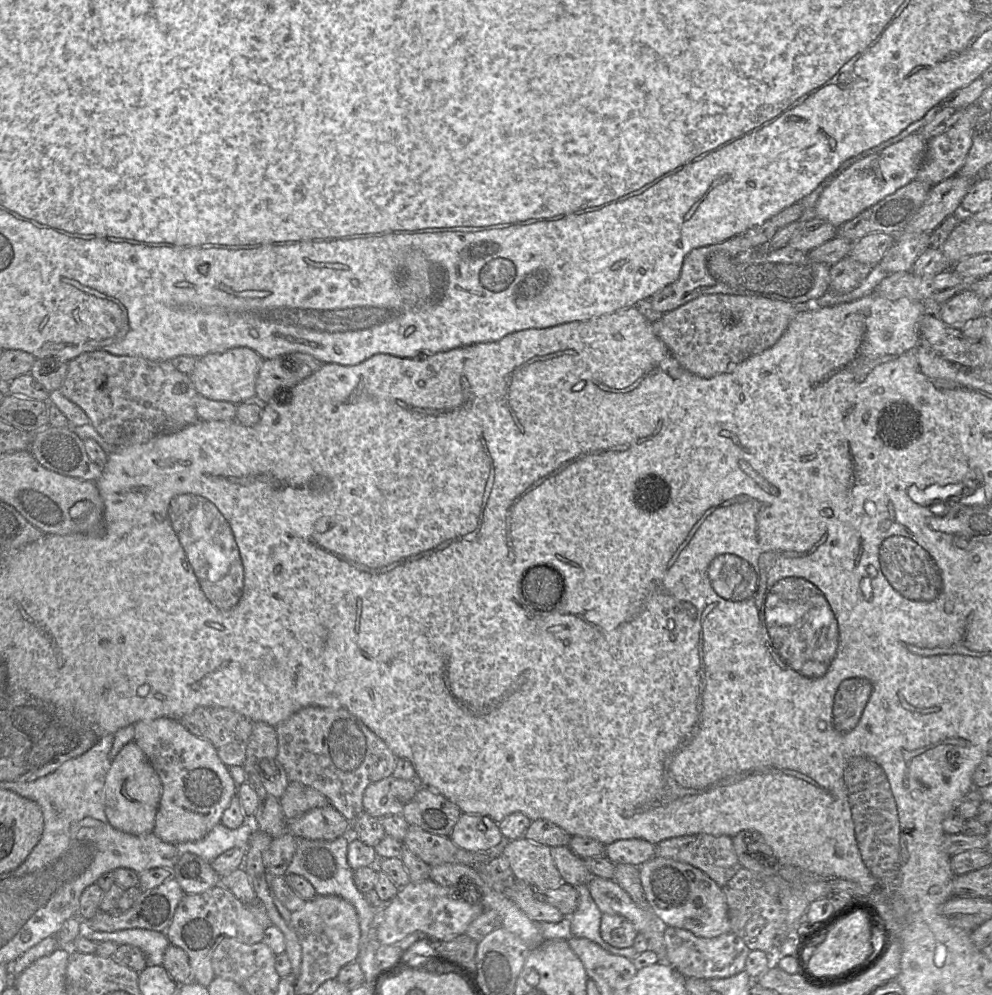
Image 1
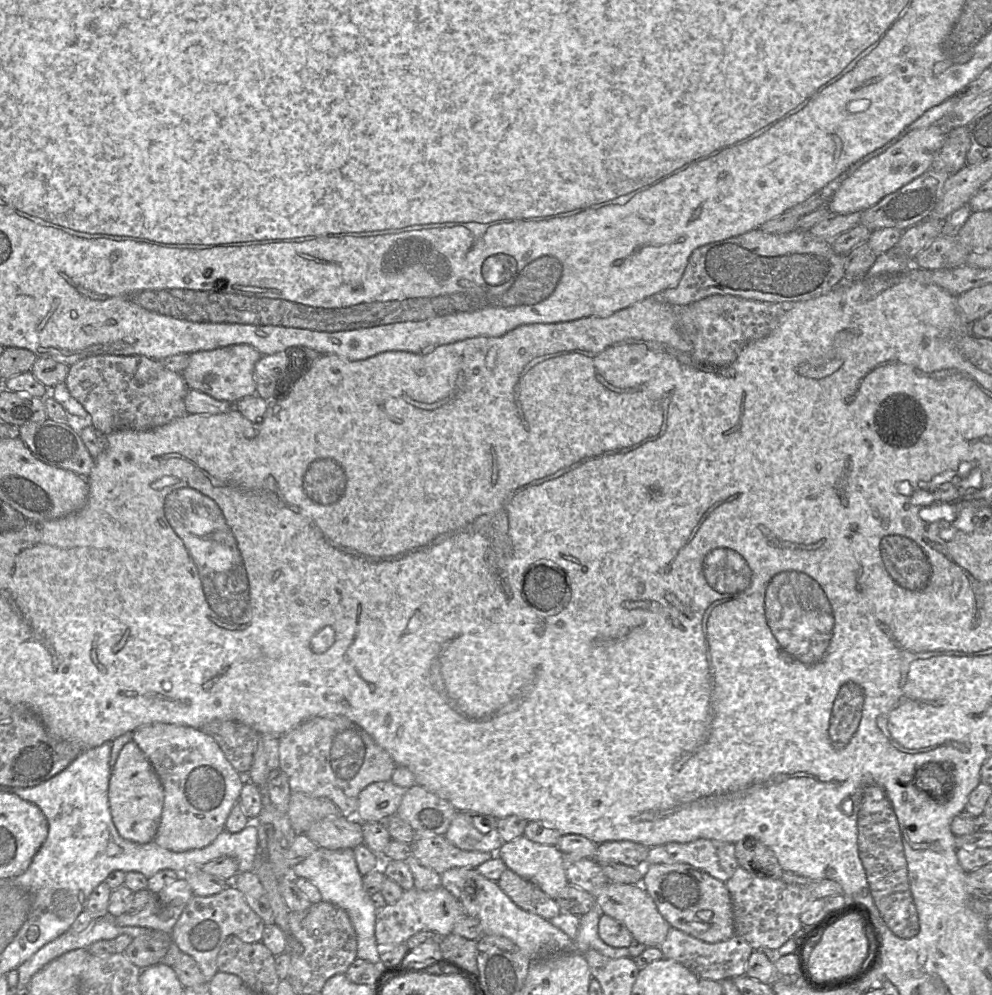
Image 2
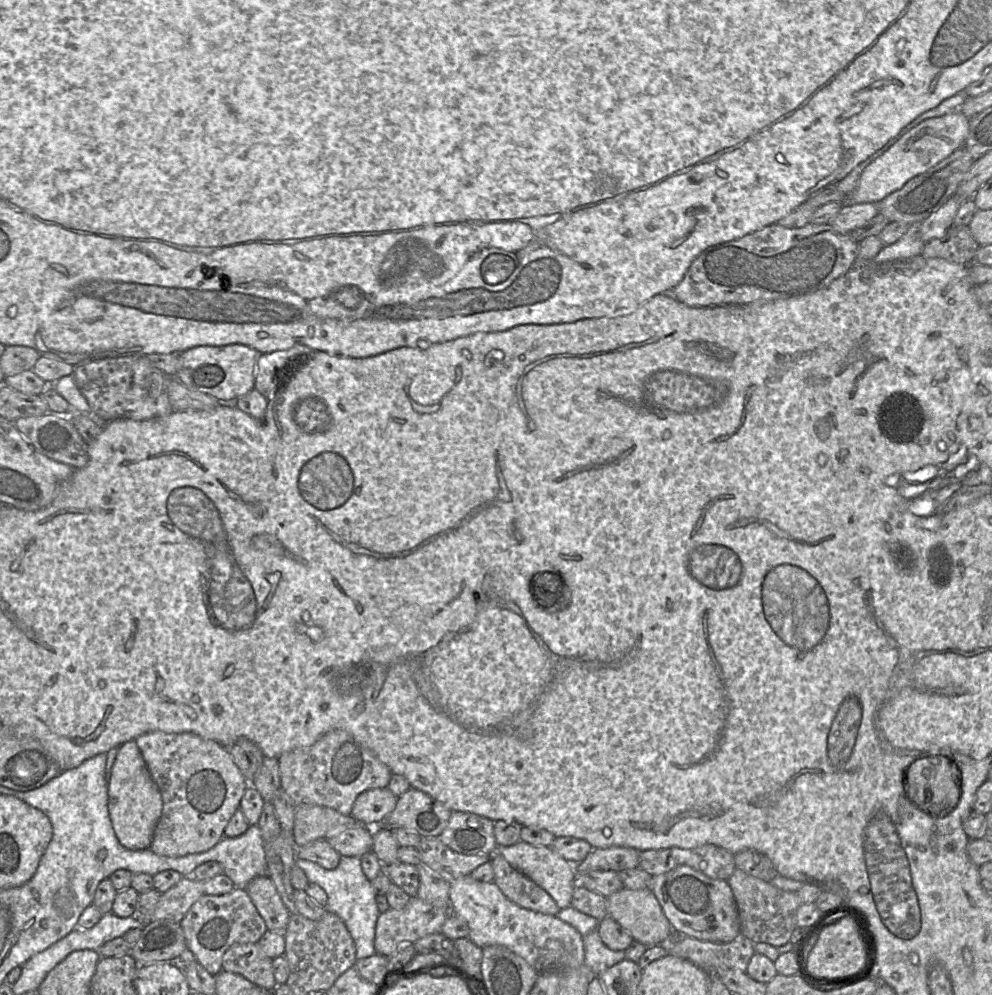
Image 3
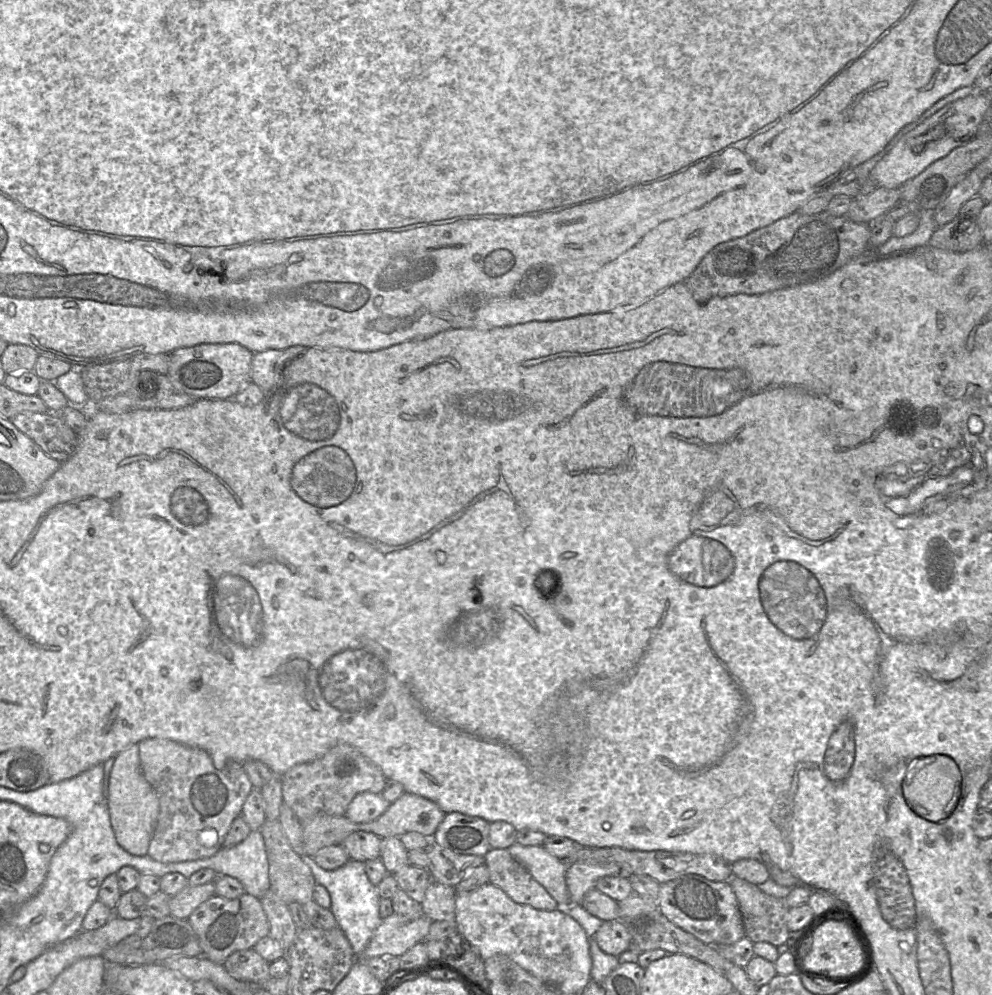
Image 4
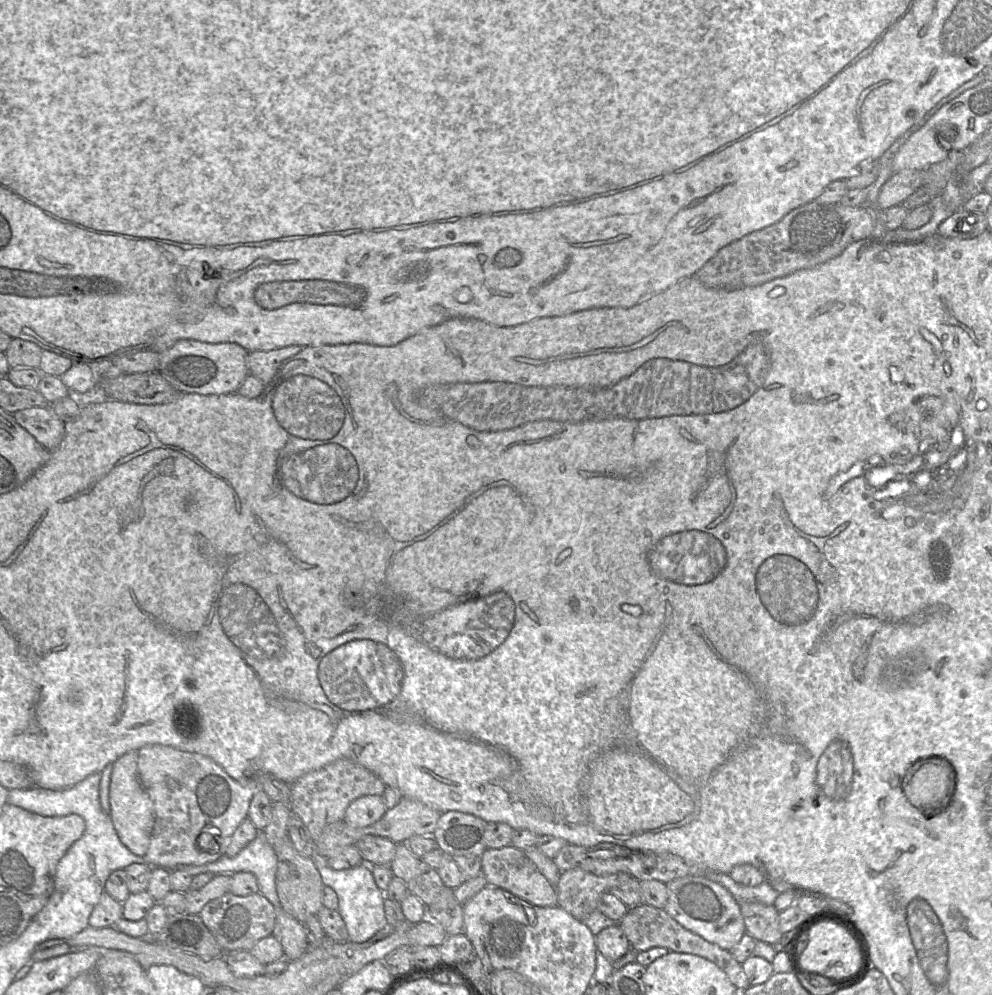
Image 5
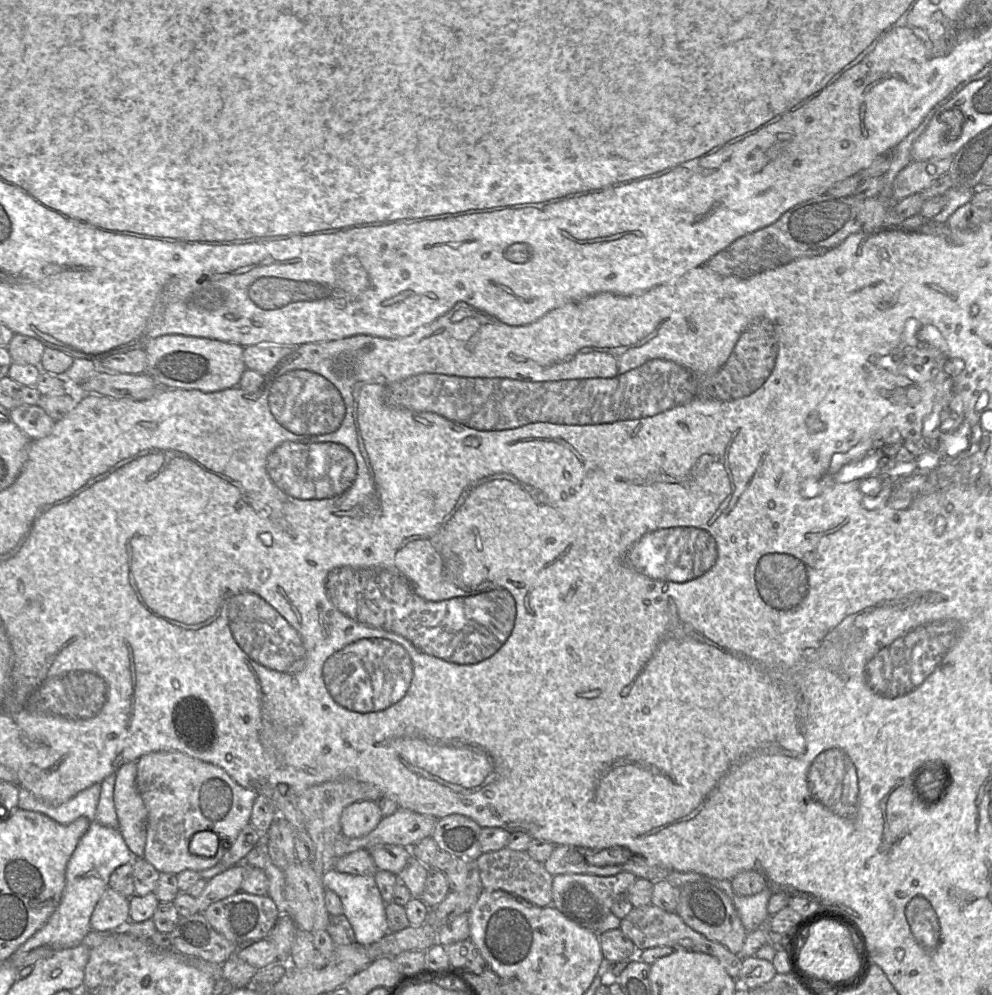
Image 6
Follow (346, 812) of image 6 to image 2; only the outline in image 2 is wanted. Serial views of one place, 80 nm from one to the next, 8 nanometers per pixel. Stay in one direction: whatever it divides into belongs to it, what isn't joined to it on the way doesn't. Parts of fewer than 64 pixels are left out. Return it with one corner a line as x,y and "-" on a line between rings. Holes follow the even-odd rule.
391,780
368,785
358,795
355,818
362,823
384,822
396,814
406,791

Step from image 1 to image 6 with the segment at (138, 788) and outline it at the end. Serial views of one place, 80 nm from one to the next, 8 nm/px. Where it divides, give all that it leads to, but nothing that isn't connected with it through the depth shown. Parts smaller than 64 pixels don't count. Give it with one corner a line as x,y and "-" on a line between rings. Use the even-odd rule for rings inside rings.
137,761
123,764
115,772
114,805
118,818
118,830
128,848
143,858
147,809
136,785

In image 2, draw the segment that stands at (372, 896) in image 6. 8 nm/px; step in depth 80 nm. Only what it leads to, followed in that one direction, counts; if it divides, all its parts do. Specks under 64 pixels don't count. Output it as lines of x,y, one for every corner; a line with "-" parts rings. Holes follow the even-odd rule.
318,847
305,860
294,865
291,874
309,880
320,891
322,901
337,905
347,912
356,933
357,958
373,964
380,963
379,947
375,938
377,909
370,894
363,887
353,849
331,850

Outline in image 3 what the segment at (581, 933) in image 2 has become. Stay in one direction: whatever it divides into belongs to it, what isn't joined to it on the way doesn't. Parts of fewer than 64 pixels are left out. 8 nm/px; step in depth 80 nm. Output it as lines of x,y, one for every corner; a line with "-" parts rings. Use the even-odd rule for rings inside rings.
597,928
583,936
585,962
584,964
594,975
598,975
607,968
625,959
623,950
613,951
601,940

